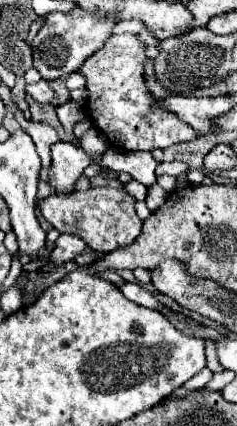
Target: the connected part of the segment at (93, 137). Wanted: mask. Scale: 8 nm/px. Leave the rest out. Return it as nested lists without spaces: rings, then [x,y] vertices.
[[[97,128],[87,130],[81,138],[79,138],[79,146],[87,152],[87,156],[99,156],[101,152],[107,150],[107,138],[105,134],[101,134]]]

